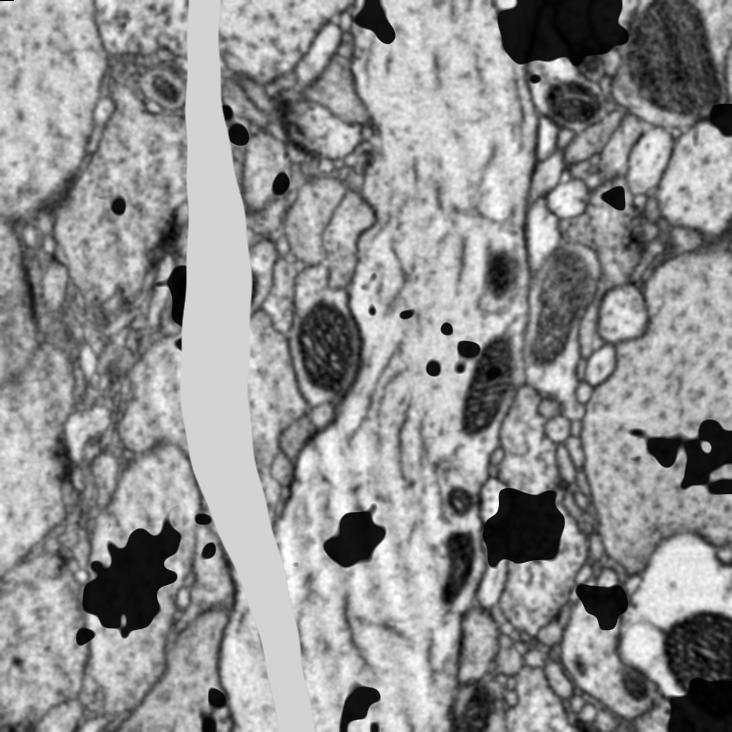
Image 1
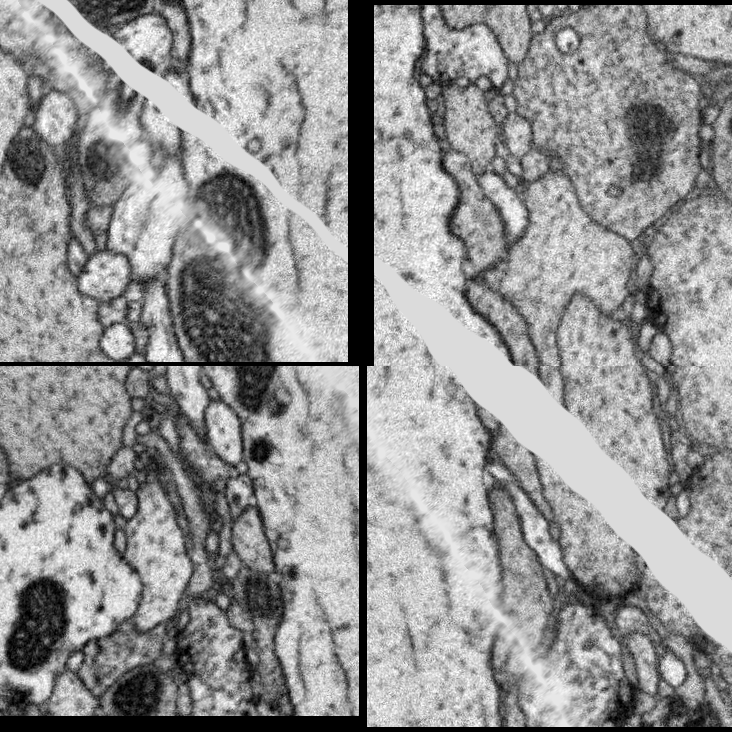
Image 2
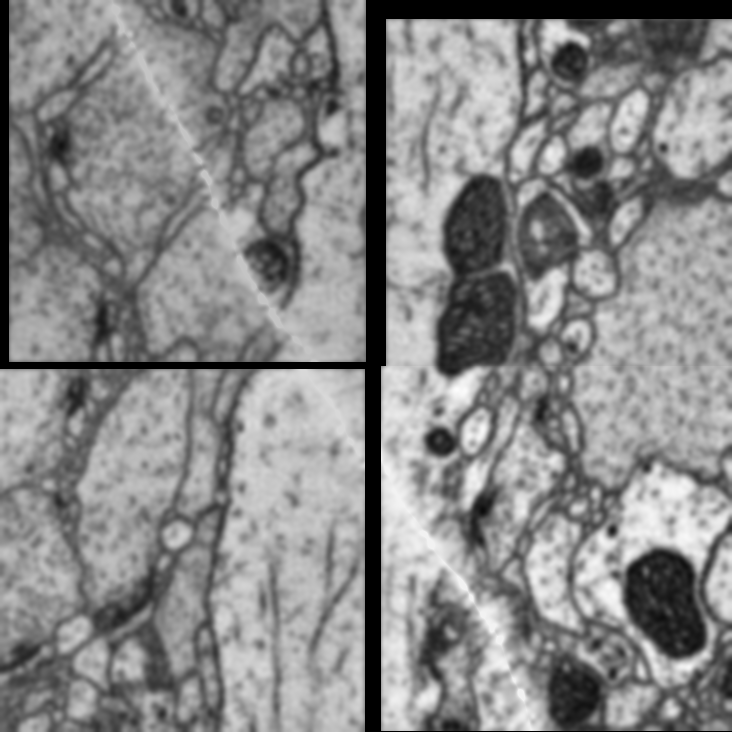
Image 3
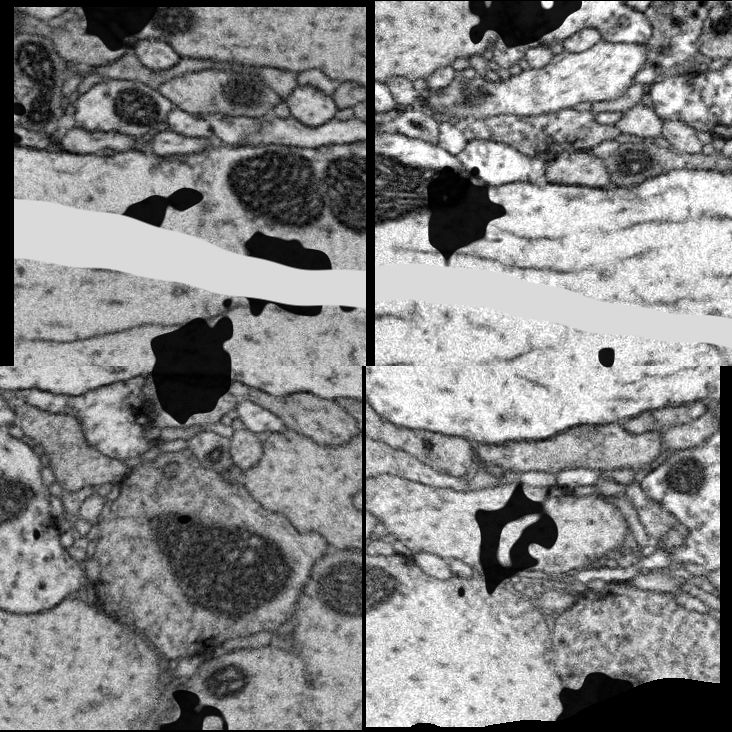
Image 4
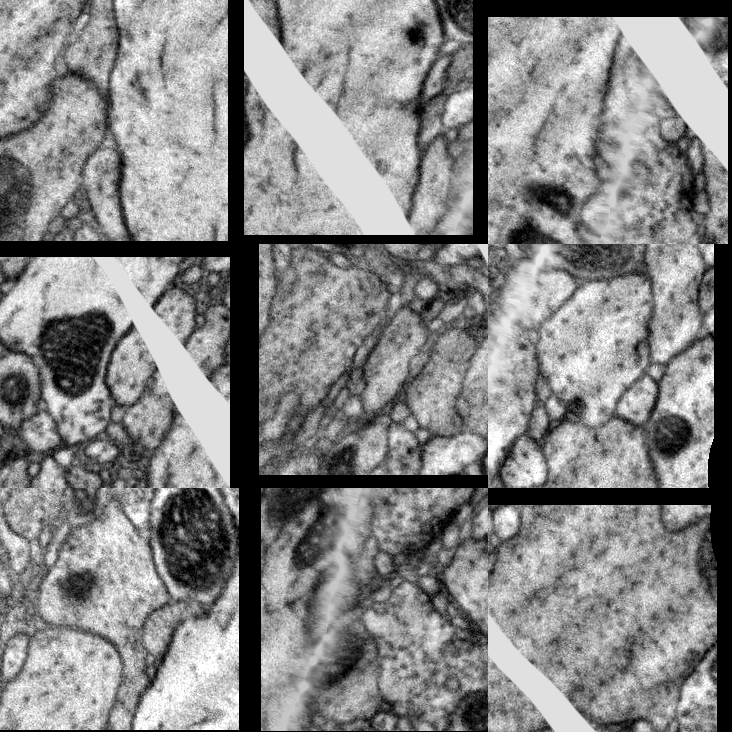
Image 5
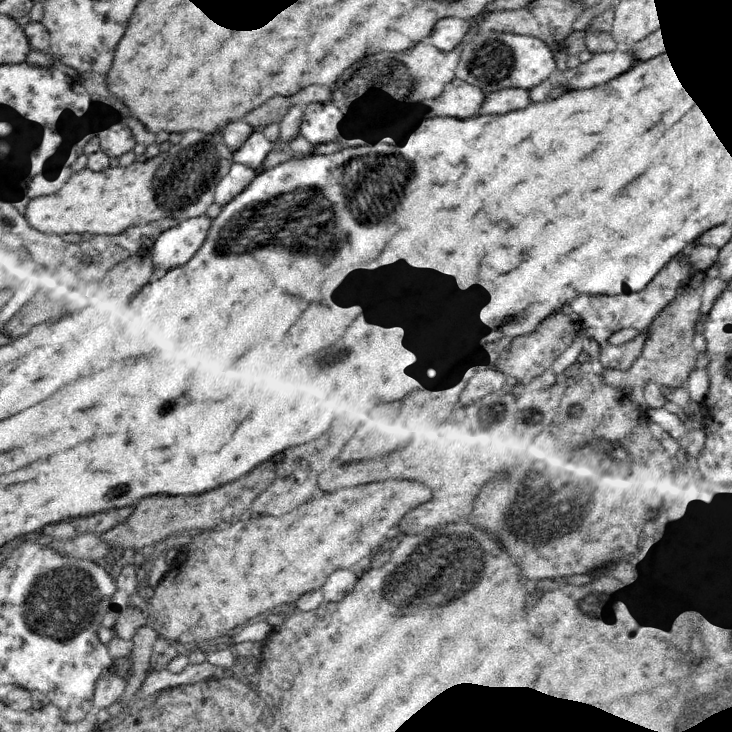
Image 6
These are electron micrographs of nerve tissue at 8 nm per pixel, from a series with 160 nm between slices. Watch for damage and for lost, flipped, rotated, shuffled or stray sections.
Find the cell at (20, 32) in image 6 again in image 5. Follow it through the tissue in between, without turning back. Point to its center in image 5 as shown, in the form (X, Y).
(134, 357)

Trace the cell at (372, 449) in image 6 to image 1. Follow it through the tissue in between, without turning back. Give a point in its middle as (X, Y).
(354, 216)

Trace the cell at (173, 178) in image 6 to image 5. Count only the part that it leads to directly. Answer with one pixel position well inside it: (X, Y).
(5, 386)

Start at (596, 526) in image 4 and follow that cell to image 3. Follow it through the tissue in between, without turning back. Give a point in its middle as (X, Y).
(142, 449)

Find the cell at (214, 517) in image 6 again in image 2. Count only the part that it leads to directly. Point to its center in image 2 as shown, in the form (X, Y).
(524, 588)

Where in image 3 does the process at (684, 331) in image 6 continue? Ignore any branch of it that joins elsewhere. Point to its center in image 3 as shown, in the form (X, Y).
(298, 9)

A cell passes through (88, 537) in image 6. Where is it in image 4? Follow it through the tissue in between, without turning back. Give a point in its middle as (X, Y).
(674, 435)

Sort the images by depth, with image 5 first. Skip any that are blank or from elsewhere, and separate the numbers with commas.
5, 1, 3, 2, 4, 6

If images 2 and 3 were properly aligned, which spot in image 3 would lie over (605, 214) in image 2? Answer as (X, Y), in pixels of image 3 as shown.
(156, 239)

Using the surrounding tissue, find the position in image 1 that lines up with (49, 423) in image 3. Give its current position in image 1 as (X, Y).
(53, 493)

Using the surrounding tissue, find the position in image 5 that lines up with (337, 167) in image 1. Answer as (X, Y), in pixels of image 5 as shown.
(479, 330)

